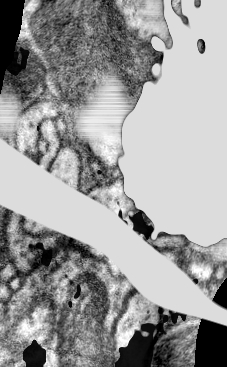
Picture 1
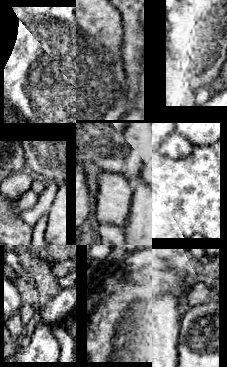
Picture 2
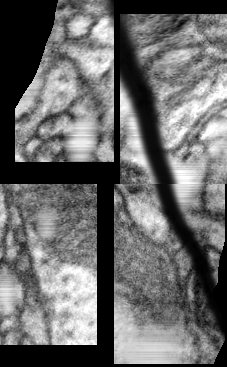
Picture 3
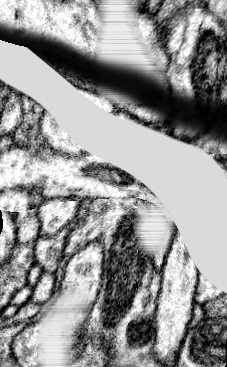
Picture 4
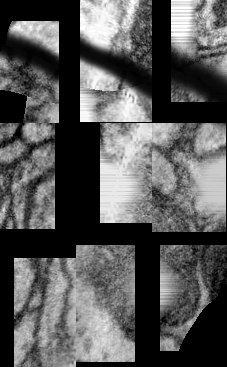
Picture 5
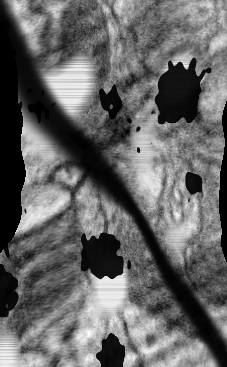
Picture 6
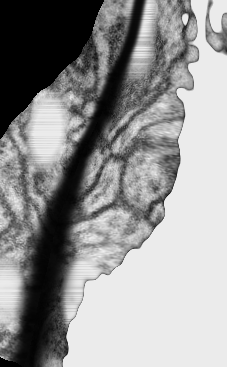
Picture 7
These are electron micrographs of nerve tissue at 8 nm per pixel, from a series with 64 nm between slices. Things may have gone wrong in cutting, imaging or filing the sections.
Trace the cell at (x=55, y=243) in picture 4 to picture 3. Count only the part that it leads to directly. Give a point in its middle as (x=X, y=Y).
(x=198, y=156)

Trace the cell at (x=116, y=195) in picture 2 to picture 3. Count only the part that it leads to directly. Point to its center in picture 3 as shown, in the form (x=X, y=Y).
(x=153, y=225)

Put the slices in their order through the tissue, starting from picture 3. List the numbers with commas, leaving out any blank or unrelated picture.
3, 4, 5, 1, 6, 2, 7

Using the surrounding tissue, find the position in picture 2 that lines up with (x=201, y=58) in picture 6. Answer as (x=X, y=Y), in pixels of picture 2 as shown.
(x=9, y=330)

